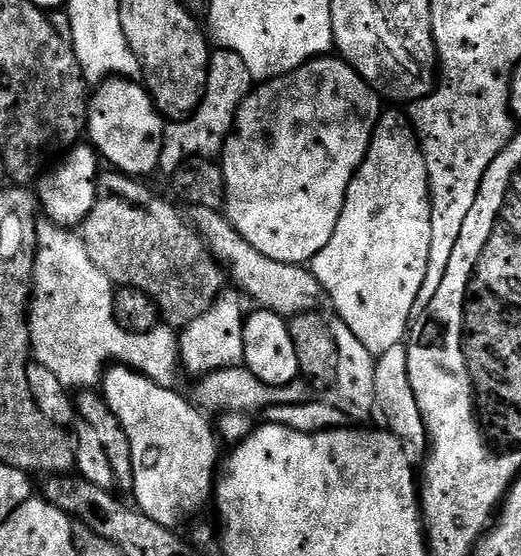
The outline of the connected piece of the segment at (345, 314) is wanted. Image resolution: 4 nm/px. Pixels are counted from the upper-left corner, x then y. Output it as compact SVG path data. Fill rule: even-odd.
M392 109L396 111L385 110L376 128L372 134L372 140L368 146L366 157L362 161L362 165L356 171L355 177L350 181L350 185L346 189L346 201L342 213L338 217L338 225L334 225L334 237L330 237L330 241L326 241L326 249L322 249L312 258L310 270L314 273L314 277L320 283L320 288L324 290L327 302L332 302L335 318L341 319L350 329L350 333L354 333L354 337L358 337L358 341L362 341L362 345L366 345L366 349L370 349L370 353L379 356L386 353L386 349L394 349L394 345L404 343L406 336L410 330L410 324L414 318L412 310L414 309L414 301L418 297L418 289L422 289L422 281L426 281L426 269L430 261L430 217L432 216L432 192L428 186L428 170L426 169L426 161L424 154L420 148L420 141L416 138L416 128L412 126L409 116L404 115L403 110Z

